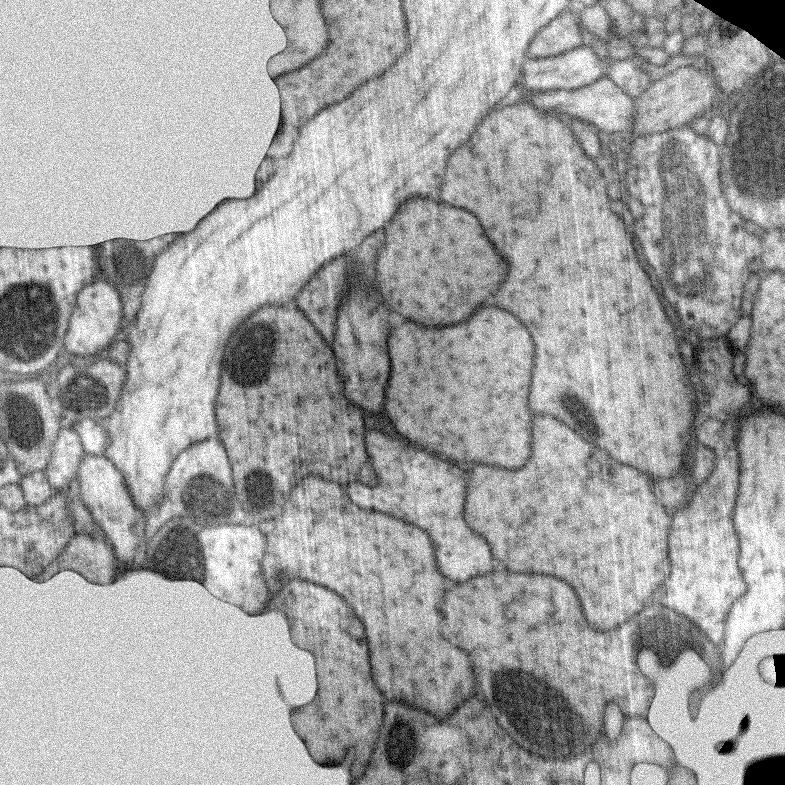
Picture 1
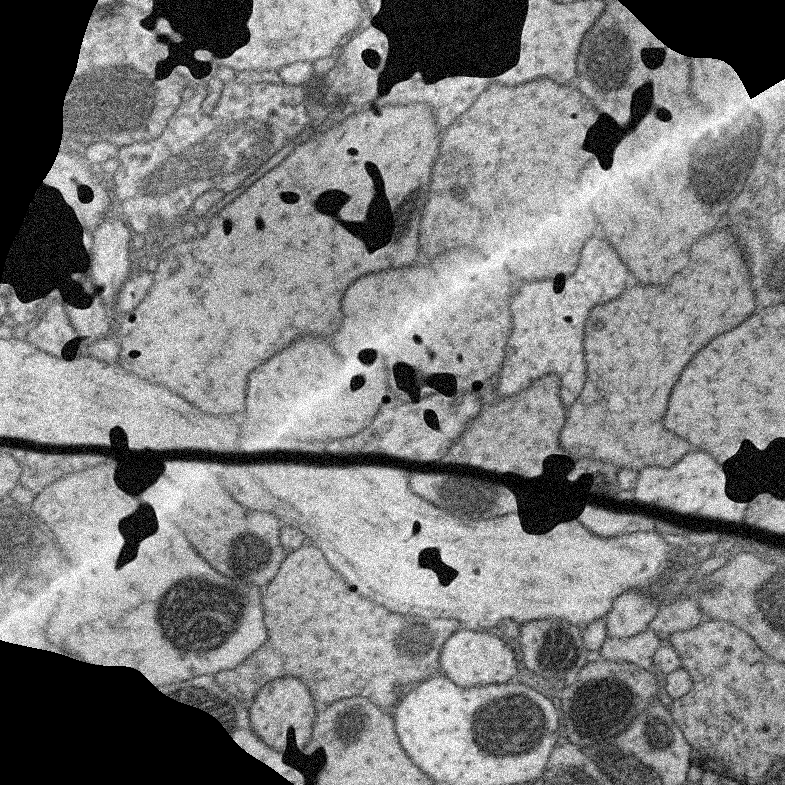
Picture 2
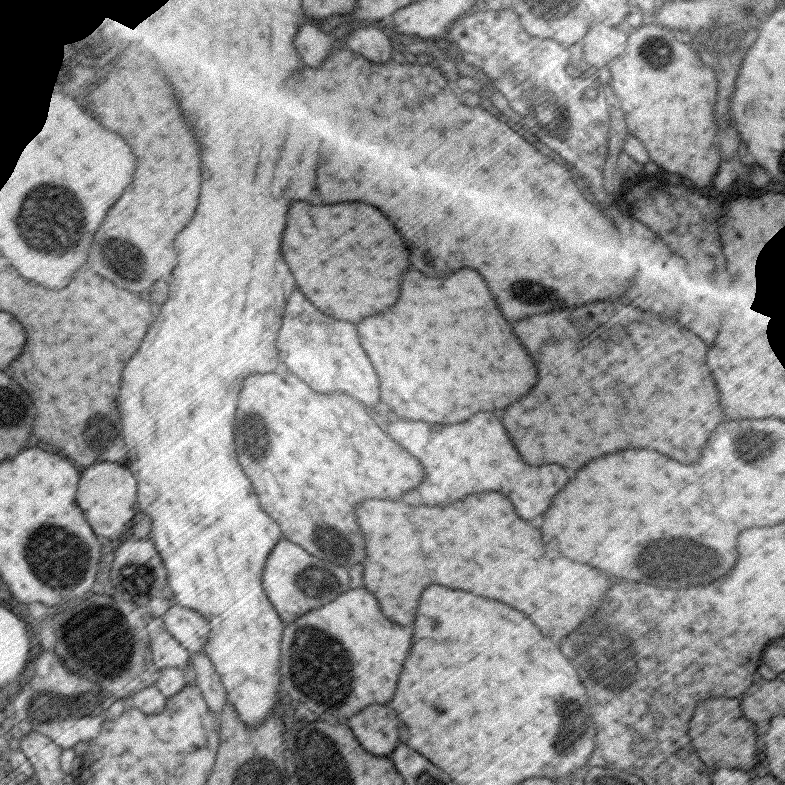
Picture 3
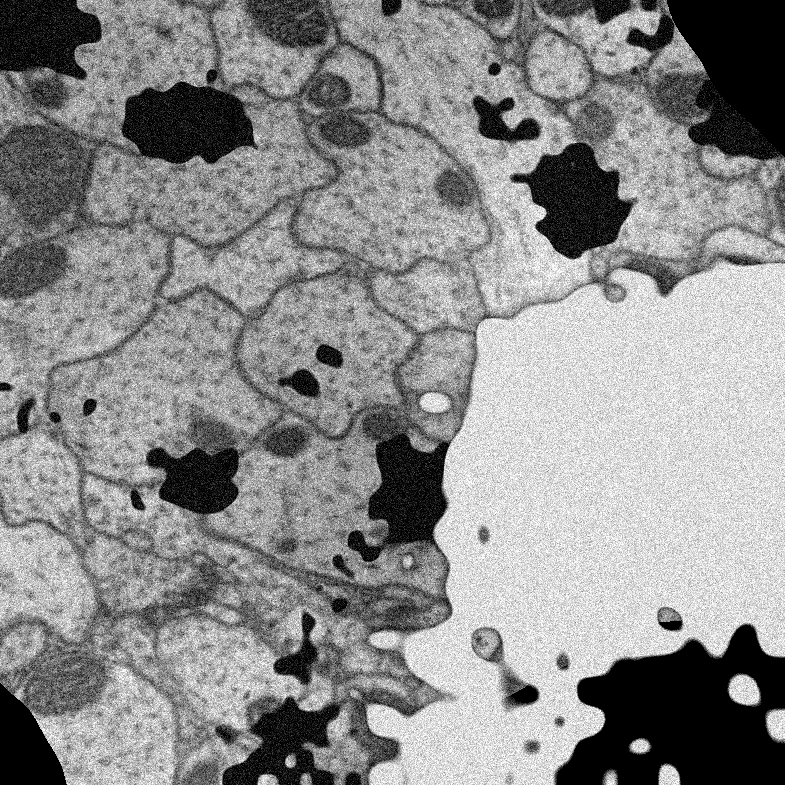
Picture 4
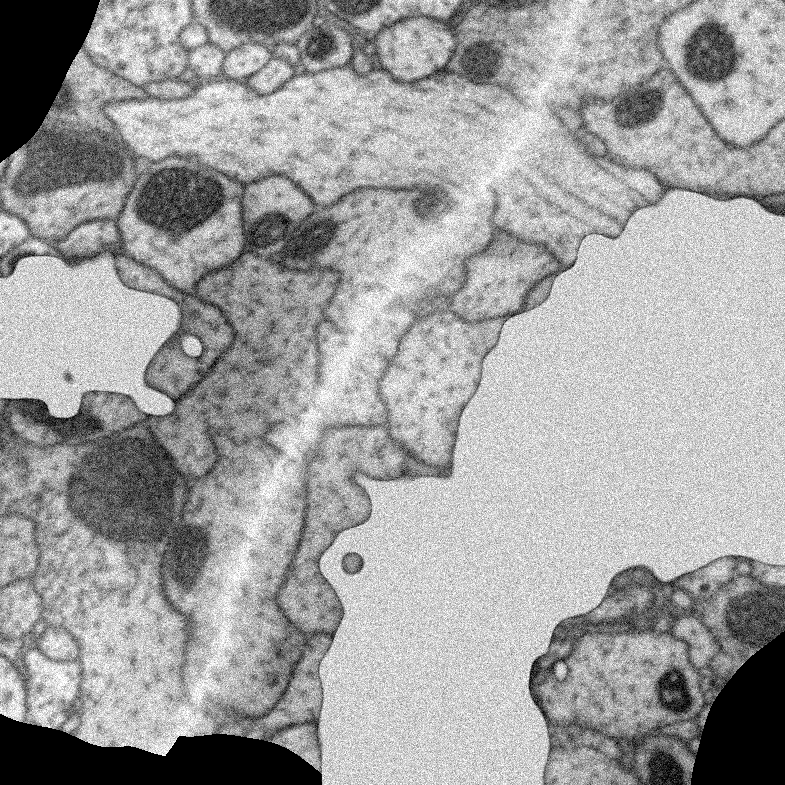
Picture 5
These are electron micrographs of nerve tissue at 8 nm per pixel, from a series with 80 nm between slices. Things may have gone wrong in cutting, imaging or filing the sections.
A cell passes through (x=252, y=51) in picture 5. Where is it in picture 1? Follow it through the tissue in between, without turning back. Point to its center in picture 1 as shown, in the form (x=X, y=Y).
(x=69, y=450)

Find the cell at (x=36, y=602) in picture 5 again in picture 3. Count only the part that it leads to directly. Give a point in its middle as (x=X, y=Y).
(x=770, y=698)

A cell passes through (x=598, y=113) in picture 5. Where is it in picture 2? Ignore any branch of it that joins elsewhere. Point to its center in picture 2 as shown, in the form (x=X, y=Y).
(x=87, y=513)

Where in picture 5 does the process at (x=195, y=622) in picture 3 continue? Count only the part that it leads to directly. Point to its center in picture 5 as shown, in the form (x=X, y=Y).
(x=270, y=77)

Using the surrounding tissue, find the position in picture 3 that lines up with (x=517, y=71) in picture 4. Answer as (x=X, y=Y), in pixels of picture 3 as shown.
(x=142, y=509)

